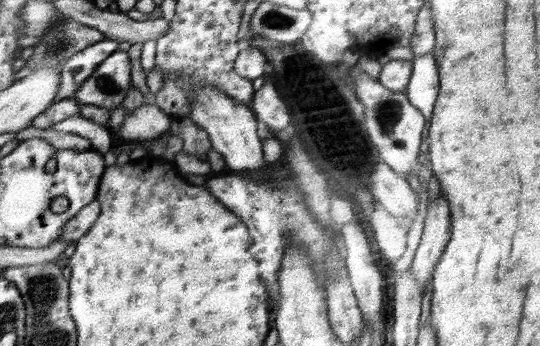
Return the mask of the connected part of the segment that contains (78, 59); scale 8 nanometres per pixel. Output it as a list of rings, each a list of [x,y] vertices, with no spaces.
[[[106,39],[72,57],[70,62],[63,66],[63,86],[54,102],[65,98],[74,98],[81,86],[88,80],[98,67],[119,49],[119,42]]]

